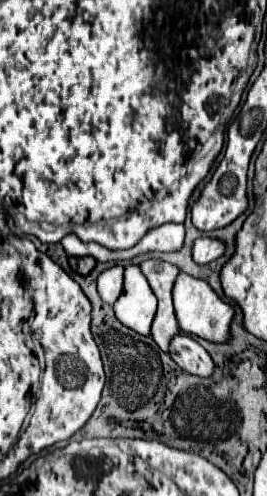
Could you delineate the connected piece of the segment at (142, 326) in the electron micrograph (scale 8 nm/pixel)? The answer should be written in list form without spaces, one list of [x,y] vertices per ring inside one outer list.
[[[137,265],[125,267],[125,289],[113,309],[125,327],[151,337],[149,331],[157,313],[157,297]]]

